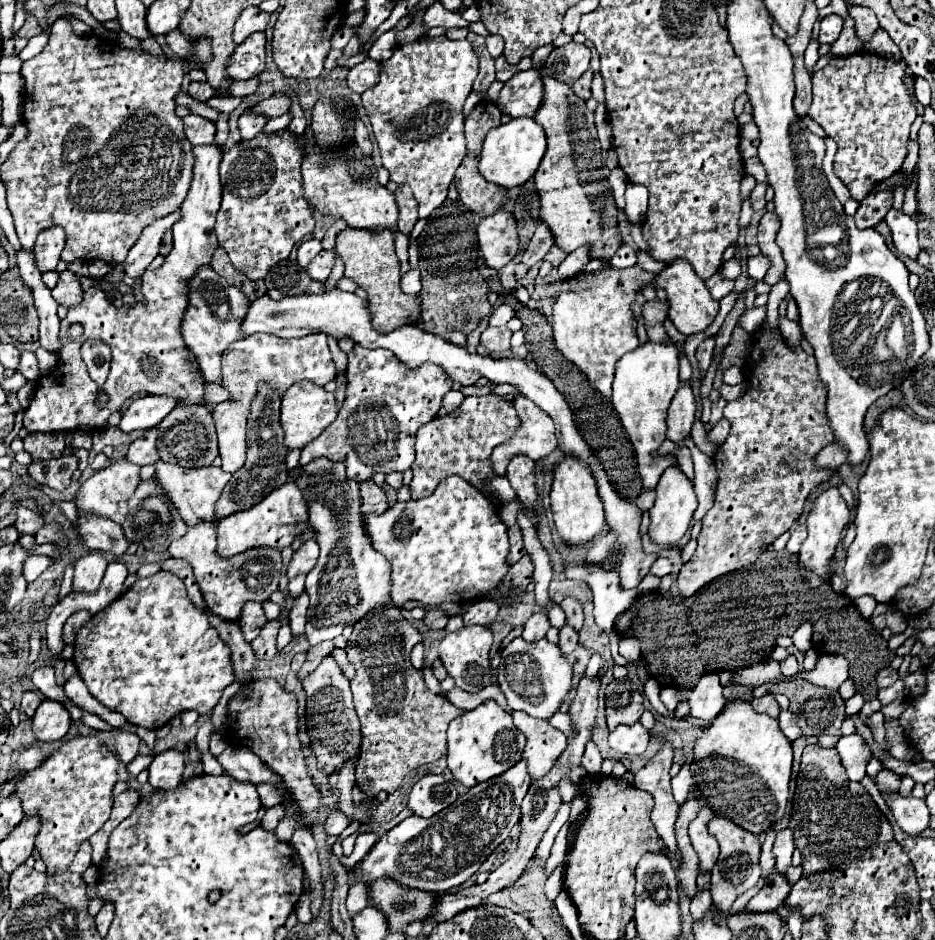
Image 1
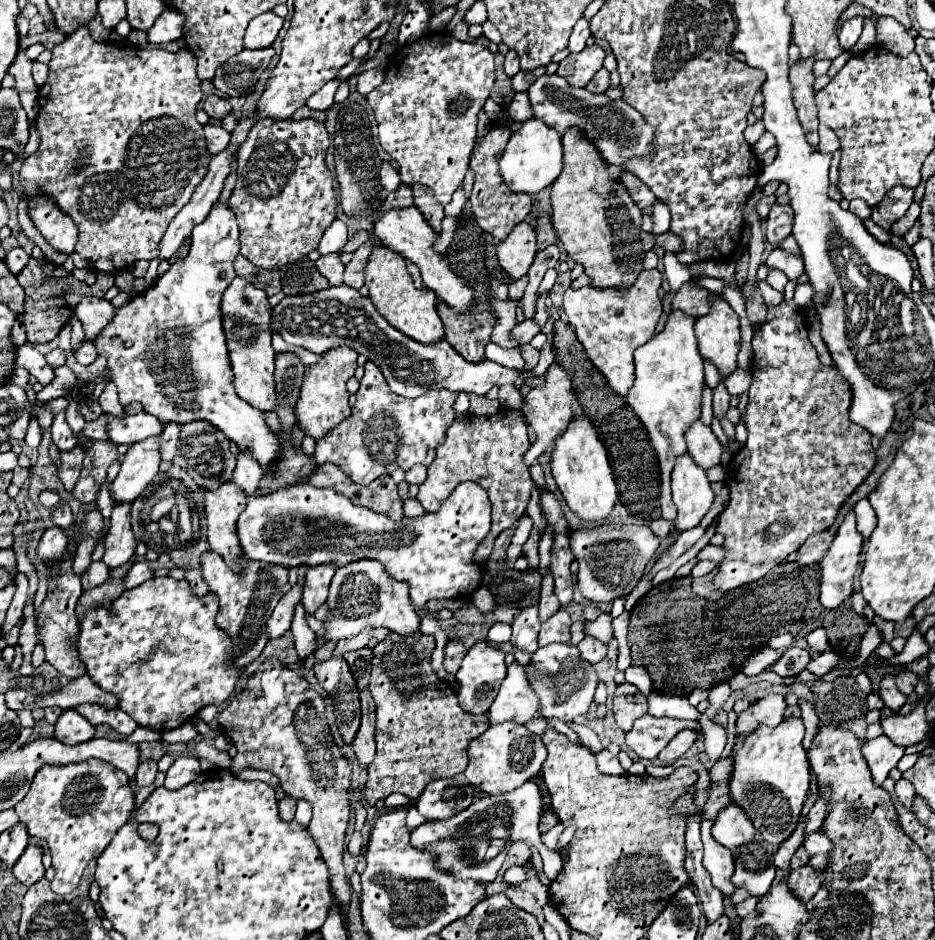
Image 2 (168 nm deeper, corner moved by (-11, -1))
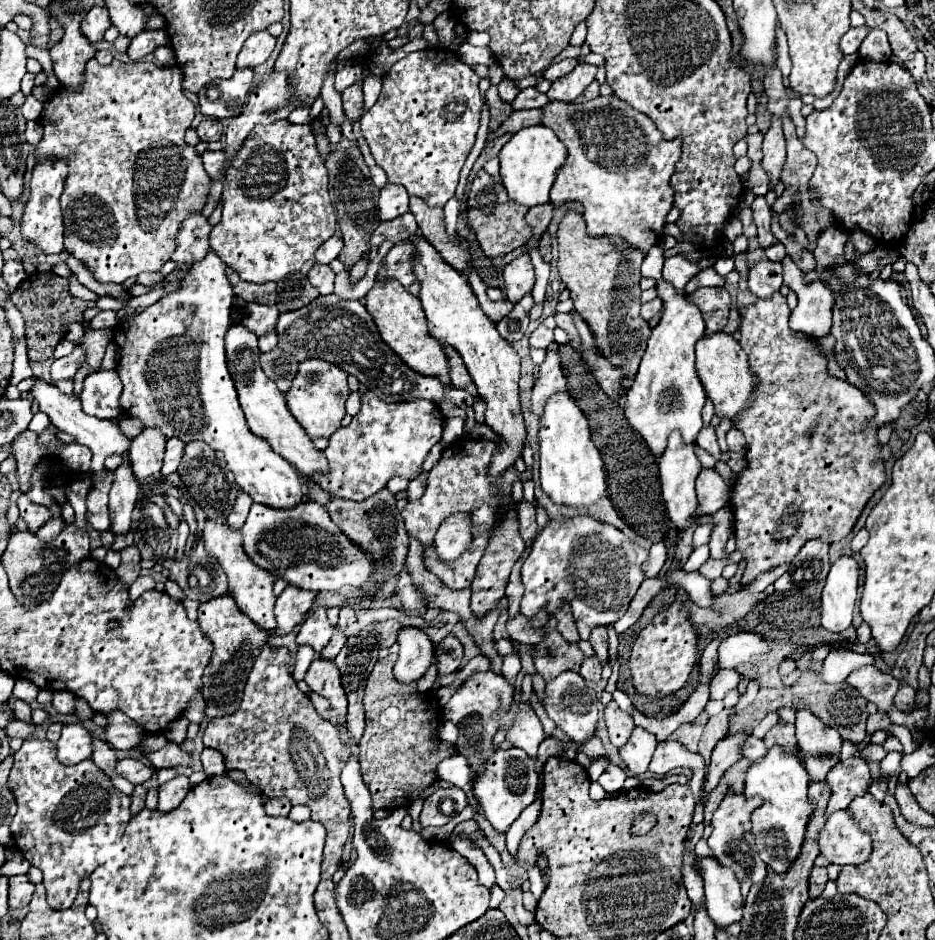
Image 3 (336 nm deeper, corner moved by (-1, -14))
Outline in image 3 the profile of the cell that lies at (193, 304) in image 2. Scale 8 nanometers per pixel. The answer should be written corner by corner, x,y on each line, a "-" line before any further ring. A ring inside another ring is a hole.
210,250
202,262
194,262
190,272
182,280
182,290
160,298
142,314
120,322
114,328
114,342
120,346
120,362
116,370
124,384
120,404
128,416
142,420
150,428
160,428
166,438
176,436
184,442
204,440
210,448
222,450
240,490
250,494
252,500
258,504
290,510
304,502
300,476
294,466
290,466
282,456
270,450
264,438
258,438
248,430
232,376
226,366
224,336
230,328
230,306
234,292
224,270
226,264
222,264
220,258

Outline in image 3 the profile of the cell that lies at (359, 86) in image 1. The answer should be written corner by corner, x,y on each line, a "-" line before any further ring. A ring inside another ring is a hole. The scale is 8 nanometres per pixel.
354,82
342,92
344,114
350,122
356,122
364,114
364,96
362,96
362,82

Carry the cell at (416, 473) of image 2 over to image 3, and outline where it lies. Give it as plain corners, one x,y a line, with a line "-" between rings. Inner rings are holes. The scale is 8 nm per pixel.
420,474
414,480
410,480
410,484
408,484
408,500
422,498
422,494
426,490
426,478
428,478
428,474

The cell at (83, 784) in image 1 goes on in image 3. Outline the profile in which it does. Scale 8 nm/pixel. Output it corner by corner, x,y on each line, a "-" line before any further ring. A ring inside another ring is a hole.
28,738
12,758
14,766
10,770
8,786
18,804
18,812
10,824
14,842
22,856
42,870
50,908
66,910
74,904
82,880
112,858
114,844
122,838
126,822
130,822
130,796
116,790
110,778
92,760
84,760
76,766
60,764
56,758
56,743
50,740

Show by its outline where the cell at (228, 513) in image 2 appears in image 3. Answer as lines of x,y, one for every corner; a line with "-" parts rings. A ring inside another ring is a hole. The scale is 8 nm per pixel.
206,520
204,540
206,540
206,550
220,560
220,566
228,576
228,588
230,588
232,598
236,600
236,606
244,614
248,614
262,630
274,630
276,594
272,588
274,588
276,578
272,574
266,574
266,570
262,570
260,566
254,566
254,562
250,562
250,558
246,558
246,552
242,550
242,534
230,530
228,524
224,524
224,522

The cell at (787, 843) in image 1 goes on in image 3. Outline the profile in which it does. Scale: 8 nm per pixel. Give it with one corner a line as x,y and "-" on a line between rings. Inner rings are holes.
848,758
838,762
826,776
826,782
832,788
830,804
826,814
832,816
836,810
848,808
848,804
866,794
870,788
870,770
862,758

